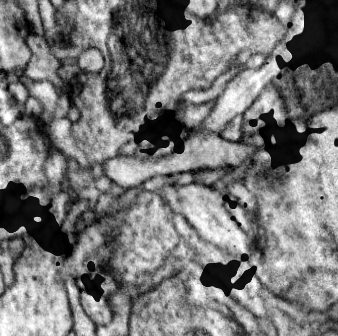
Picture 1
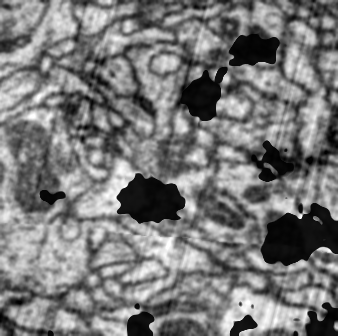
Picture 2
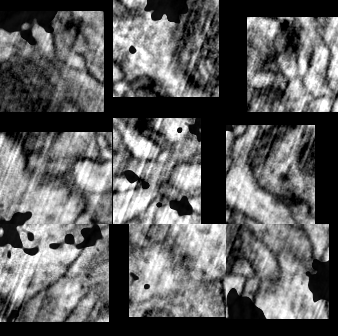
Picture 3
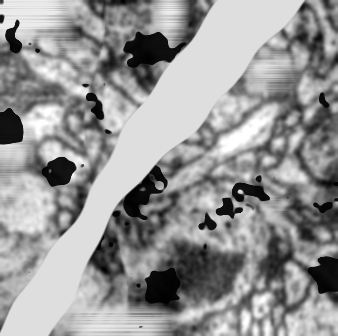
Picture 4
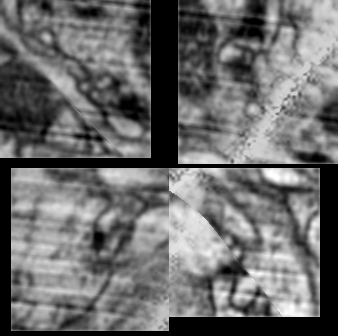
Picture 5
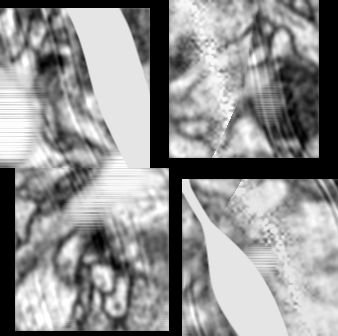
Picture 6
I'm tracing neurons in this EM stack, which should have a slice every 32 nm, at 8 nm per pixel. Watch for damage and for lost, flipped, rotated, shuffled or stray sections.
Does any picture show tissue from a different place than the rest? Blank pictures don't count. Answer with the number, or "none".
2

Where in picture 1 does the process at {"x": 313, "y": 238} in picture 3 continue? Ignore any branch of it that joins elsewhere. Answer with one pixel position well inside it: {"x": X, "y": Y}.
{"x": 4, "y": 253}

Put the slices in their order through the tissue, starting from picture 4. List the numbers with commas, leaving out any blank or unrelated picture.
4, 6, 3, 5, 1

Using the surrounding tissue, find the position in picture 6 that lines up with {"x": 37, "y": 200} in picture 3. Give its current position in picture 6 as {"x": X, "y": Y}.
{"x": 331, "y": 212}

